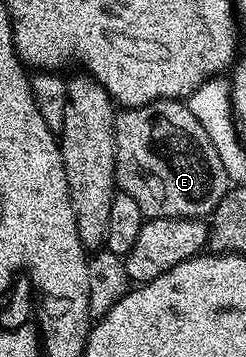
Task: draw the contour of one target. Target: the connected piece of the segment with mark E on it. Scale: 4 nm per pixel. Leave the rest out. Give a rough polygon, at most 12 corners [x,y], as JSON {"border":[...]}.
{"border":[[187,103],[116,116],[116,182],[146,218],[211,217],[230,187]]}

